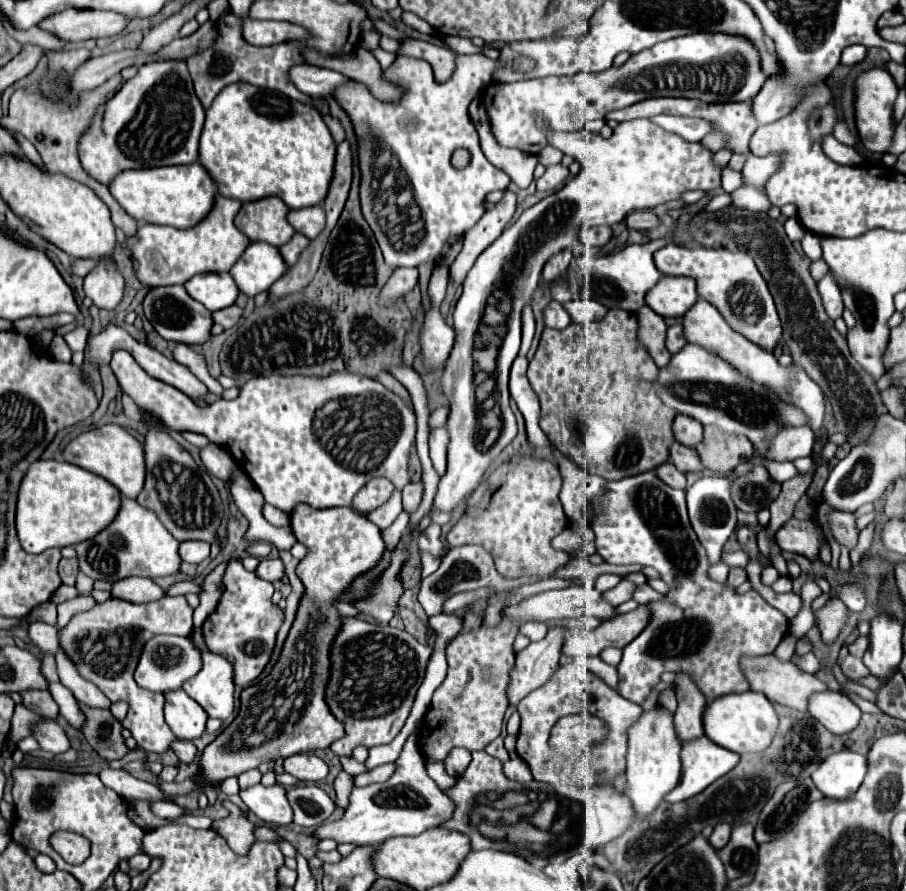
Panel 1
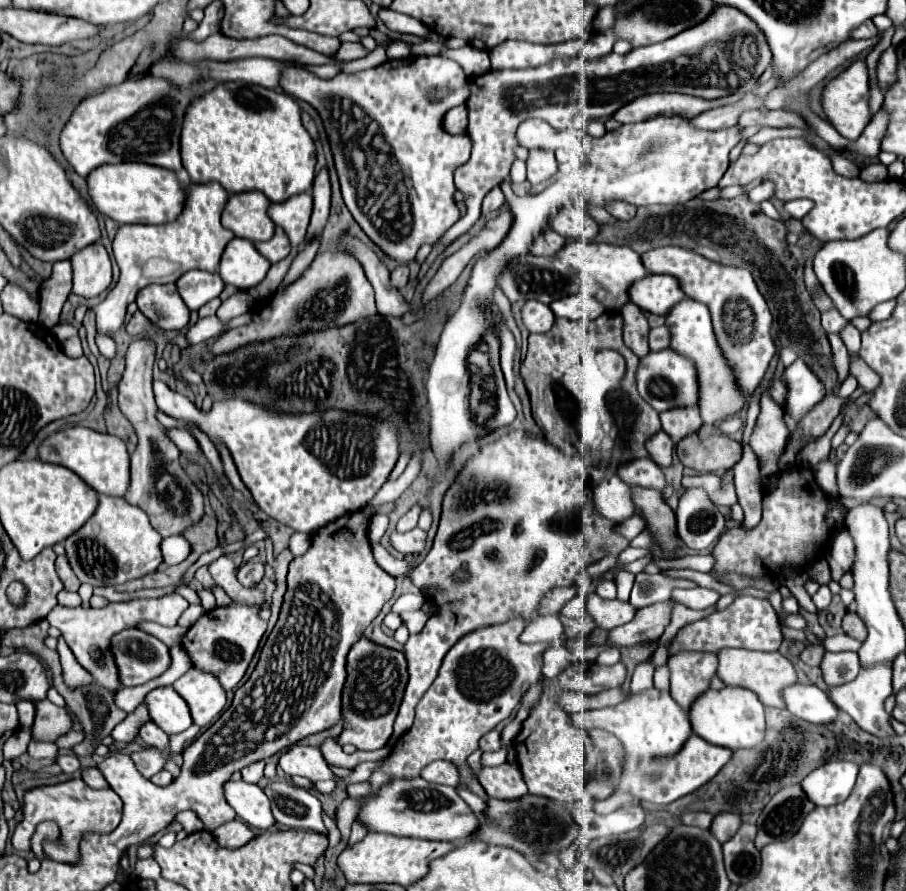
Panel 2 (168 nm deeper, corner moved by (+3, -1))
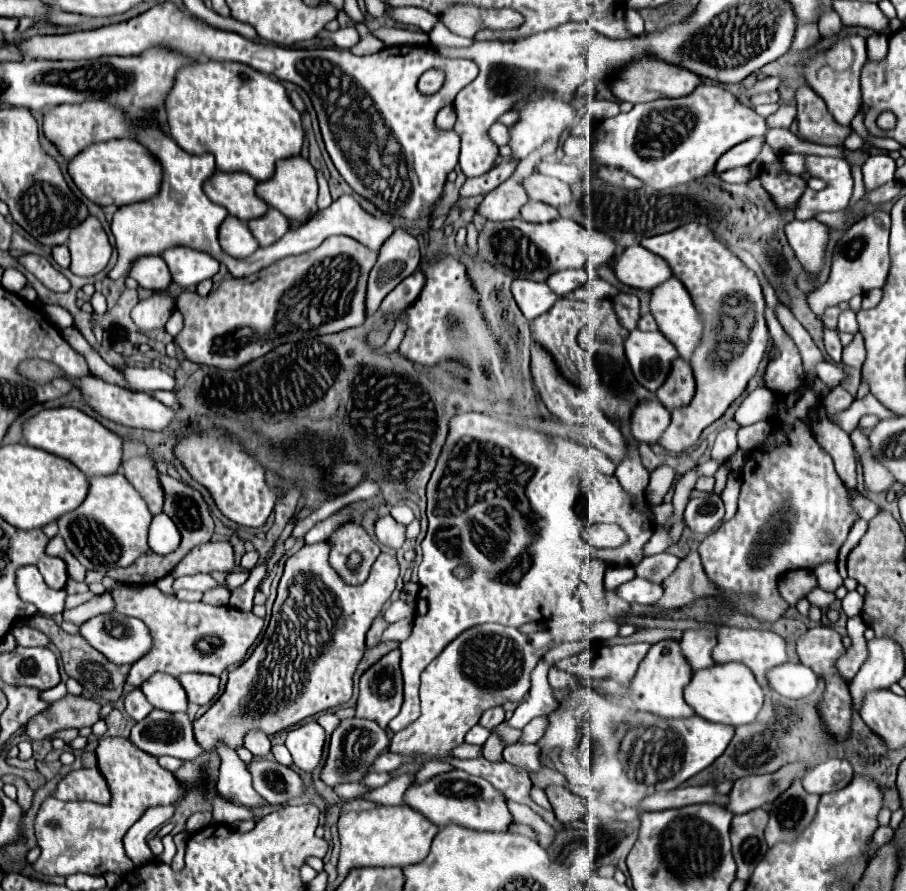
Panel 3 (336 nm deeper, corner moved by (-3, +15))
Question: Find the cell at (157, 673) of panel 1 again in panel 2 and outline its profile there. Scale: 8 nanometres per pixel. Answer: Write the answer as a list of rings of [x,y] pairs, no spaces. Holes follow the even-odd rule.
[[[138,628],[114,636],[112,648],[122,686],[142,686],[162,676],[172,662],[170,648],[156,636]]]

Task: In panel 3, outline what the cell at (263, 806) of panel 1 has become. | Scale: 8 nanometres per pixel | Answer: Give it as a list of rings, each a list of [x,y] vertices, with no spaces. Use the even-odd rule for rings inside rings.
[[[222,742],[216,746],[216,750],[222,760],[216,784],[220,796],[248,808],[266,804],[264,800],[260,800],[260,796],[256,796],[256,790],[252,788],[252,776],[248,776],[248,770],[244,768],[244,762],[238,758],[238,754]]]

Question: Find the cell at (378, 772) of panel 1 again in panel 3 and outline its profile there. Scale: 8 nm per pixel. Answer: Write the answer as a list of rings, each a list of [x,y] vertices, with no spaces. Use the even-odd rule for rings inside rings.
[[[370,772],[370,774],[364,778],[362,784],[370,786],[370,788],[380,788],[380,786],[384,786],[384,784],[390,782],[390,780],[392,780],[390,772]]]

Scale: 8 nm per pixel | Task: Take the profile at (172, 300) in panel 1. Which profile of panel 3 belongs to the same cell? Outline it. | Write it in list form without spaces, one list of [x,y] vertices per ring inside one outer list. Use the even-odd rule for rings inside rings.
[[[160,256],[138,258],[130,268],[130,276],[150,292],[168,292],[168,286],[172,282],[168,266]]]

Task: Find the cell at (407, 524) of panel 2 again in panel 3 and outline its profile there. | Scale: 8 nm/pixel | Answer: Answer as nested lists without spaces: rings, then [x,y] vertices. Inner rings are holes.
[[[392,506],[392,508],[390,508],[390,516],[392,516],[396,522],[404,524],[404,526],[408,526],[408,524],[414,520],[414,514],[412,514],[412,510],[410,510],[408,506]]]

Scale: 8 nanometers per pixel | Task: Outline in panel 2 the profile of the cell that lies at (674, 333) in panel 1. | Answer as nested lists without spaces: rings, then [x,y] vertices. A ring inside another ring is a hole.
[[[660,326],[660,328],[652,328],[650,330],[650,350],[658,352],[670,346],[670,328],[668,326]]]

